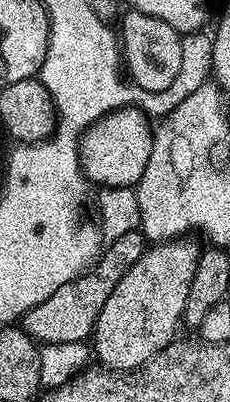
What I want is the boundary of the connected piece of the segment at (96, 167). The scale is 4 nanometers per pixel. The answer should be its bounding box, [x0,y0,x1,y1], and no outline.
[79,106,153,187]

